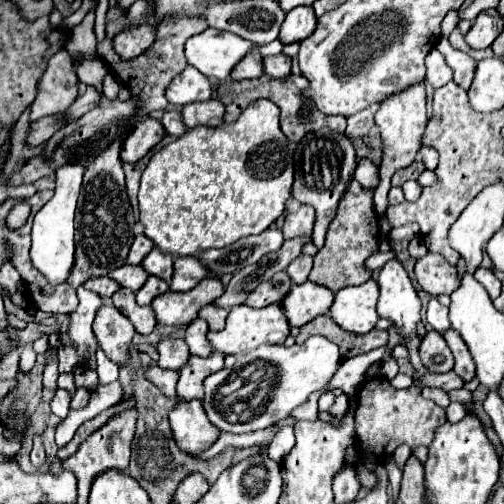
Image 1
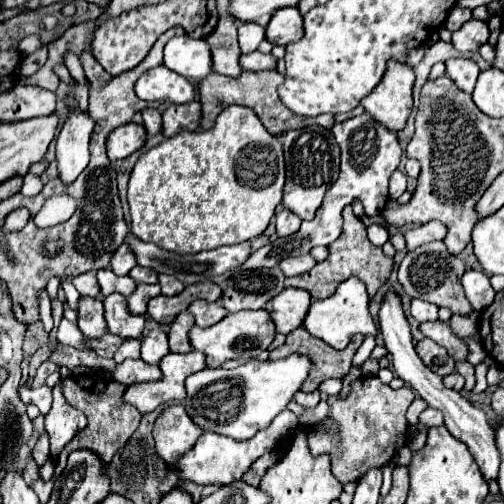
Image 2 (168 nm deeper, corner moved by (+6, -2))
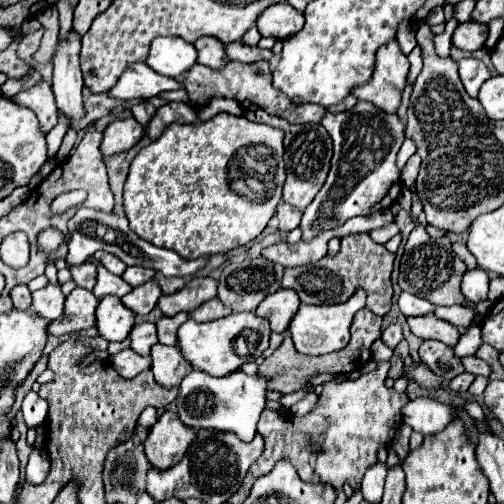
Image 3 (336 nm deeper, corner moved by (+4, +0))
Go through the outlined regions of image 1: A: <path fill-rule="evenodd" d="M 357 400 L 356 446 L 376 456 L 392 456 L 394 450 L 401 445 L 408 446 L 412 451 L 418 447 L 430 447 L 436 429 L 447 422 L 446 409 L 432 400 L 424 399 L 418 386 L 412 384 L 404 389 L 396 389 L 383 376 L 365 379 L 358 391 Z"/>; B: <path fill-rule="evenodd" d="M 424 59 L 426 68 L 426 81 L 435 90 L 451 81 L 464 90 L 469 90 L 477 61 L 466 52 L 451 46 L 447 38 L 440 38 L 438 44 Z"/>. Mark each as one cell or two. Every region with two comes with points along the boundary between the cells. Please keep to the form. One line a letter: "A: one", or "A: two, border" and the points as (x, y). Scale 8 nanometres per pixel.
A: one
B: two, border (434, 47), (440, 52), (445, 63), (453, 72), (453, 80)

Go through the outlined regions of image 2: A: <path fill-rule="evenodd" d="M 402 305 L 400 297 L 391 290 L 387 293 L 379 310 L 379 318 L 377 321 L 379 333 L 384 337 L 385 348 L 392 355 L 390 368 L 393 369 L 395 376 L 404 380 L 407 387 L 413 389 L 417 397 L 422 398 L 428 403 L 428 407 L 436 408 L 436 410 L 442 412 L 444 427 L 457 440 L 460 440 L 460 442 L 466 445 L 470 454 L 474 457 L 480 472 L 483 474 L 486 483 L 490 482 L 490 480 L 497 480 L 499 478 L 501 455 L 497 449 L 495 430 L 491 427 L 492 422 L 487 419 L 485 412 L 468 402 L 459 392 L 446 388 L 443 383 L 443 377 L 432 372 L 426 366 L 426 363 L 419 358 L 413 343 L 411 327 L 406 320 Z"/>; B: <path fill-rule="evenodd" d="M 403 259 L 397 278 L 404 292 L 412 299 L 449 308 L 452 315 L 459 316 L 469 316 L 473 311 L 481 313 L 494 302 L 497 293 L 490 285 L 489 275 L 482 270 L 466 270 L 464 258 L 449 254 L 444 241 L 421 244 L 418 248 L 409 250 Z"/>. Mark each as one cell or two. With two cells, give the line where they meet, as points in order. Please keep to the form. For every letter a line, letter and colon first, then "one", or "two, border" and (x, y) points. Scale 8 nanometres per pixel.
A: one
B: two, border (466, 270), (461, 275), (460, 284), (464, 290), (465, 298), (473, 310)

